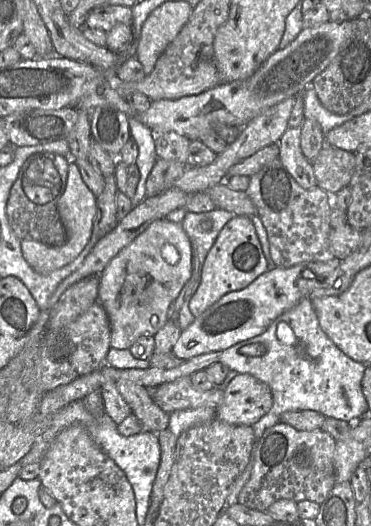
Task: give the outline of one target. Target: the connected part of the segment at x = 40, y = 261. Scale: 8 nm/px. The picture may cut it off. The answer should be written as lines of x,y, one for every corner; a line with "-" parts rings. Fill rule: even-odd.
70,159
68,177
64,192
58,201
58,211
66,231
66,242
61,246
49,246
34,240
22,240
21,250
24,259
39,274
47,275
71,263
86,247
91,235
97,212
97,197
84,183
79,167

